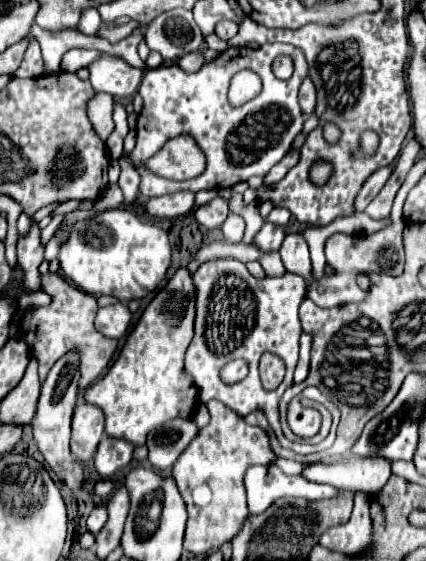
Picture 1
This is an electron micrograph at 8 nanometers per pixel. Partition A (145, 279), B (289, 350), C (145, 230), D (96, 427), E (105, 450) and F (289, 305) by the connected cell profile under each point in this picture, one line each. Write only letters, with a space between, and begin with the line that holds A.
A C
B F
D
E

